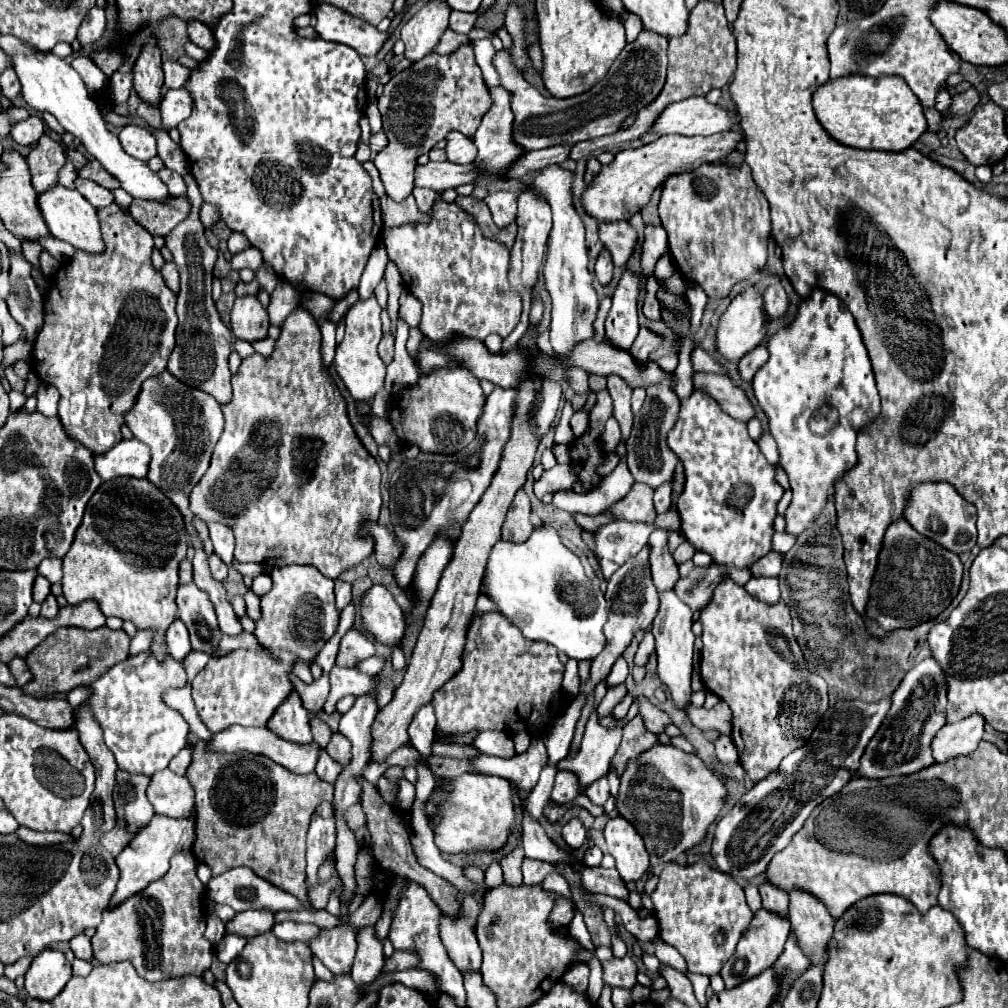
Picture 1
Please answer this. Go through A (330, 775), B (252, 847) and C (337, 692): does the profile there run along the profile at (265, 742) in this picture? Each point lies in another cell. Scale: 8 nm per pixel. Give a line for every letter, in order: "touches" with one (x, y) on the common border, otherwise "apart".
A: touches (317, 759)
B: touches (257, 754)
C: apart

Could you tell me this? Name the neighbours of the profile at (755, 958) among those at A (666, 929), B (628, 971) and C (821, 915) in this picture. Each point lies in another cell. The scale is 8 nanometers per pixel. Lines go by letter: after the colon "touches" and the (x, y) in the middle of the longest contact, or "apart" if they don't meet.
A: touches (737, 943)
B: apart
C: touches (789, 922)

